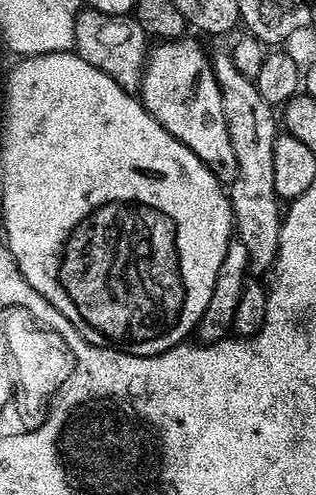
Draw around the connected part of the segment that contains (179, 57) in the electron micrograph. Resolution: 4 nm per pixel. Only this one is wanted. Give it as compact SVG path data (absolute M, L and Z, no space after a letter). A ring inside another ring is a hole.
M188 39L165 40L149 51L138 96L145 110L171 136L178 138L178 142L185 144L216 175L221 185L230 186L238 174L238 158L234 158L234 146L230 146L230 130L222 110L222 90L209 53L204 53L198 41Z

